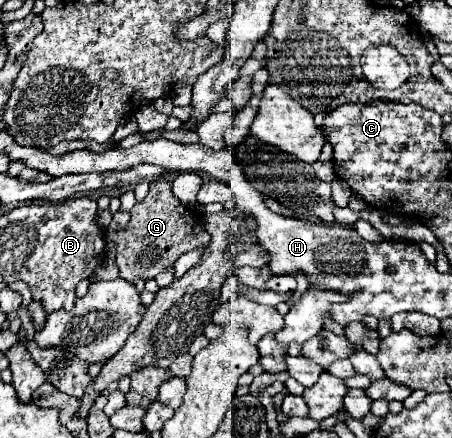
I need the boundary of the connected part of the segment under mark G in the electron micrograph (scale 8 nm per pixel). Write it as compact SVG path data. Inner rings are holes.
M154 178L150 182L148 196L130 210L130 224L124 232L108 236L116 244L116 264L120 268L120 278L132 282L136 278L150 280L160 272L168 270L180 254L194 248L206 248L210 244L210 234L204 228L200 216L194 210L186 208L170 190L170 182Z

